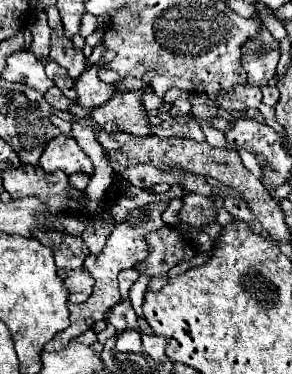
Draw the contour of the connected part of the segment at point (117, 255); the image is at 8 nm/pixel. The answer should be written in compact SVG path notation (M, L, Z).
M168 202L152 204L152 210L148 210L148 222L136 226L136 230L128 230L128 226L116 224L114 230L112 230L112 234L108 236L108 242L106 242L104 250L102 250L100 254L96 254L96 256L90 254L90 256L84 260L82 268L96 280L94 292L92 292L92 296L90 296L86 302L82 302L82 304L70 304L70 306L68 306L68 308L70 308L70 320L72 320L72 324L70 324L66 330L62 330L60 334L56 334L56 338L54 338L52 342L48 342L48 344L44 346L44 350L48 350L48 352L62 352L64 346L66 346L72 338L76 338L76 336L84 334L86 330L90 330L90 328L94 326L94 322L98 322L98 320L104 318L104 312L106 312L110 306L114 306L116 302L120 302L121 295L119 291L118 274L120 274L120 270L138 266L140 262L144 262L144 258L148 258L150 248L148 248L148 242L146 242L144 236L146 236L148 232L154 232L154 230L158 230L158 228L162 226L162 218L160 218L160 216L162 216L162 212L166 210L166 206L168 206Z

